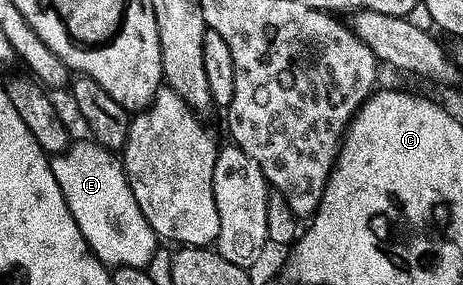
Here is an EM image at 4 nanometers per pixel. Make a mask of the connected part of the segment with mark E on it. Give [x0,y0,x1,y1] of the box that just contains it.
[50,139,160,269]

